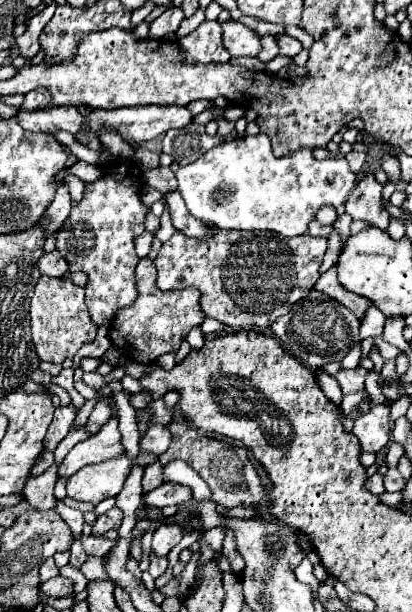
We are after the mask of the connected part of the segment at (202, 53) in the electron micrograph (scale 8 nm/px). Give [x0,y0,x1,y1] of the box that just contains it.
[177,21,231,63]

